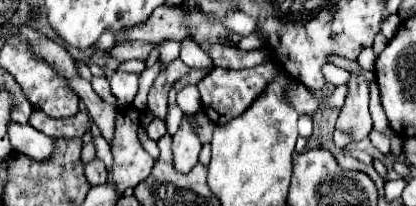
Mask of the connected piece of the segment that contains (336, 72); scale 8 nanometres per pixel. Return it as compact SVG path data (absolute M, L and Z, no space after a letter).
M324 64L322 66L322 74L324 74L324 80L328 84L334 84L334 86L340 86L340 84L346 84L350 80L350 74L344 70L344 68L338 68L334 64Z

